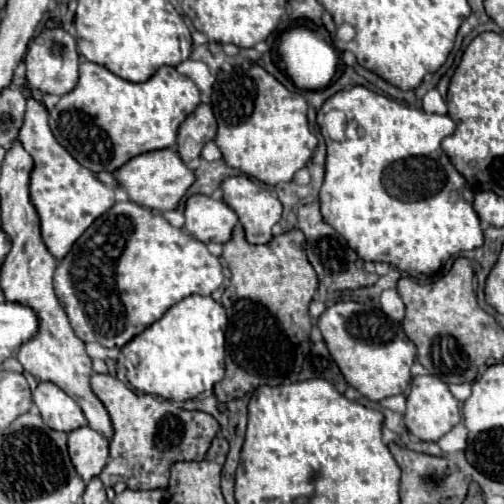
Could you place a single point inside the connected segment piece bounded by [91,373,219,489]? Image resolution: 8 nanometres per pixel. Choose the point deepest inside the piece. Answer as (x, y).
(149, 435)

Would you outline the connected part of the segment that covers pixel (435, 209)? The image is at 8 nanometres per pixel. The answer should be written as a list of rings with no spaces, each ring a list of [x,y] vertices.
[[[361,85],[329,97],[319,111],[319,119],[331,109],[347,115],[347,139],[343,143],[327,139],[325,181],[319,193],[321,213],[361,259],[385,261],[411,277],[419,277],[437,273],[451,255],[483,245],[481,221],[473,209],[473,189],[441,149],[443,137],[455,131],[455,121],[449,115],[429,115]]]

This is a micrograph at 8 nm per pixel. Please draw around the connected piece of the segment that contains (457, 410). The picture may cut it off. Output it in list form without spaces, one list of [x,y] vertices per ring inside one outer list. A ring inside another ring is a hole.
[[[435,375],[413,377],[411,391],[407,395],[407,411],[405,411],[405,425],[407,429],[419,437],[421,441],[439,441],[445,433],[449,433],[459,421],[461,421],[461,403],[471,395],[472,384],[467,383],[443,383]]]

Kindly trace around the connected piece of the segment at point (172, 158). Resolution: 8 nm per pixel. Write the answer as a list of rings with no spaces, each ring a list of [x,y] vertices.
[[[161,149],[161,151],[149,151],[145,155],[137,155],[129,163],[125,163],[121,171],[115,171],[113,175],[119,181],[119,187],[125,189],[135,203],[141,203],[143,207],[149,207],[159,213],[177,209],[179,201],[195,181],[195,171],[191,171],[183,163],[183,159],[175,149]]]

